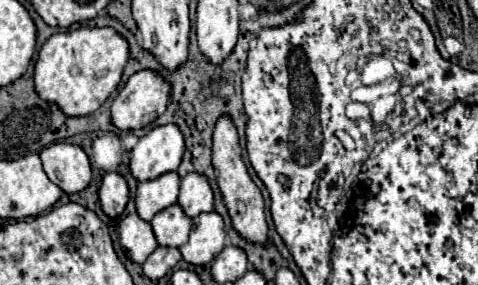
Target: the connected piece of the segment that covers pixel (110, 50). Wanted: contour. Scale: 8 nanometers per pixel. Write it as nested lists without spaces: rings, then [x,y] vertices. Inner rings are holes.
[[[80,27],[76,31],[54,33],[42,45],[34,65],[36,95],[56,105],[66,117],[86,117],[94,113],[118,87],[128,57],[128,43],[110,27]]]

